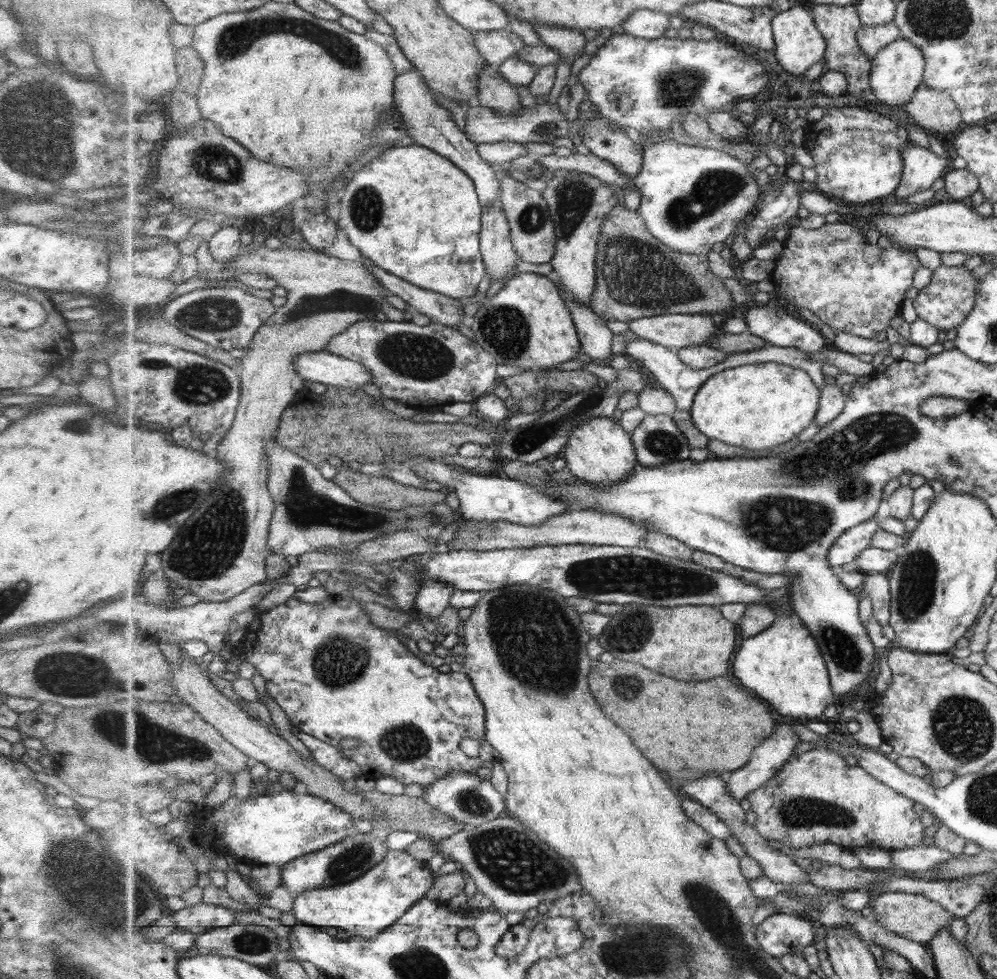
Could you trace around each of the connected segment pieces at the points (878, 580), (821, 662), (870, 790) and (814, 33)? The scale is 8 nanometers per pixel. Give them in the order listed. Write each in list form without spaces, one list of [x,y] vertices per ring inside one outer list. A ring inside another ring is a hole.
[[[869,573],[863,581],[862,596],[869,596],[873,604],[873,616],[881,626],[891,622],[891,584],[886,573]]]
[[[780,612],[771,627],[747,638],[735,656],[733,674],[779,714],[794,720],[816,720],[836,700],[822,648],[795,612]]]
[[[816,746],[793,755],[768,783],[749,793],[753,812],[757,814],[755,828],[770,842],[789,849],[833,843],[853,850],[857,847],[877,845],[883,848],[905,850],[915,846],[933,846],[935,839],[925,836],[925,826],[915,812],[915,801],[894,788],[877,780],[870,772],[850,759],[829,749]]]
[[[794,7],[793,10],[782,11],[773,19],[772,28],[776,42],[775,57],[787,72],[797,76],[803,75],[813,64],[821,63],[826,59],[827,41],[819,31],[812,10]]]

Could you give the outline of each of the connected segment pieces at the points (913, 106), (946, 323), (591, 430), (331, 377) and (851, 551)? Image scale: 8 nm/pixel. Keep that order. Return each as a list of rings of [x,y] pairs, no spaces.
[[[923,83],[904,108],[924,130],[946,134],[964,124],[962,110],[947,91],[937,91]]]
[[[941,265],[933,270],[933,280],[927,288],[919,291],[913,301],[917,318],[926,320],[939,330],[953,330],[960,327],[967,316],[974,311],[975,299],[979,298],[979,279],[962,266]]]
[[[611,417],[587,418],[572,427],[562,457],[566,460],[566,472],[597,487],[613,485],[627,477],[637,468],[638,457],[632,434],[619,421]]]
[[[327,350],[297,355],[295,368],[304,381],[311,380],[327,386],[359,390],[363,384],[373,382],[373,374],[367,366]]]
[[[873,518],[845,532],[827,553],[827,560],[834,569],[857,560],[863,549],[871,547],[872,537],[879,532],[881,524]]]

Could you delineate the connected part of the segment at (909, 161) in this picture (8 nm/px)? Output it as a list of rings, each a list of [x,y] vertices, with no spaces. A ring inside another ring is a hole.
[[[911,142],[903,147],[904,169],[902,183],[894,193],[895,200],[911,196],[915,192],[927,190],[945,176],[945,170],[949,170],[949,158],[941,158],[928,148],[918,146]]]

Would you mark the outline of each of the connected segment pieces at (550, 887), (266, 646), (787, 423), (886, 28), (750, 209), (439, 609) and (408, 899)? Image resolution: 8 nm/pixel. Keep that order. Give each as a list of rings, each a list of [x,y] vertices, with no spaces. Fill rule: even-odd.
[[[501,816],[493,822],[486,822],[481,826],[469,826],[457,832],[451,838],[435,841],[437,852],[446,860],[453,860],[462,864],[465,874],[473,879],[476,889],[492,899],[494,910],[506,915],[507,913],[525,913],[539,904],[553,904],[563,896],[569,896],[583,891],[579,885],[577,873],[573,864],[563,858],[555,848],[551,848],[536,832],[527,828],[519,819],[511,816]]]
[[[329,595],[320,603],[306,603],[289,598],[284,603],[261,612],[257,618],[253,618],[246,629],[240,645],[243,659],[248,661],[250,665],[254,665],[261,677],[264,678],[268,694],[281,706],[291,724],[307,734],[340,748],[343,755],[361,765],[364,776],[373,778],[391,776],[404,785],[417,783],[427,788],[451,772],[469,771],[471,773],[477,770],[477,768],[482,767],[483,762],[491,761],[496,763],[500,760],[497,749],[487,742],[486,708],[481,697],[477,694],[477,689],[475,689],[473,682],[471,682],[471,678],[462,670],[443,674],[443,672],[437,670],[437,667],[433,668],[425,664],[423,656],[419,656],[419,652],[411,652],[411,648],[407,648],[407,644],[403,644],[403,640],[399,640],[399,636],[395,636],[395,632],[391,631],[391,628],[377,626],[374,620],[371,620],[369,612],[363,608],[363,603],[359,604],[359,600],[347,600]],[[345,738],[353,738],[359,744],[356,747],[345,748],[345,746],[341,746],[341,742]],[[465,738],[473,738],[480,744],[478,757],[467,756],[461,750],[459,744]]]
[[[759,363],[721,371],[703,384],[690,414],[700,432],[727,444],[765,450],[789,442],[818,416],[822,390],[808,372],[787,364]]]
[[[895,22],[877,26],[863,25],[858,32],[859,45],[871,59],[875,58],[883,48],[901,37],[901,29]]]
[[[640,136],[644,146],[644,159],[641,172],[633,183],[642,193],[639,214],[644,218],[651,234],[663,244],[671,246],[683,254],[709,254],[717,242],[725,242],[737,229],[747,214],[754,213],[763,196],[764,188],[757,184],[747,163],[727,151],[717,150],[709,144],[693,146],[676,141],[651,144],[646,136]]]
[[[431,582],[424,584],[417,596],[418,612],[431,618],[443,614],[451,602],[451,594],[456,588],[443,582]]]
[[[405,849],[390,850],[383,862],[358,880],[331,888],[313,888],[296,896],[291,912],[299,924],[331,926],[343,936],[370,940],[407,915],[415,904],[426,898],[435,882],[434,872],[427,863]]]

